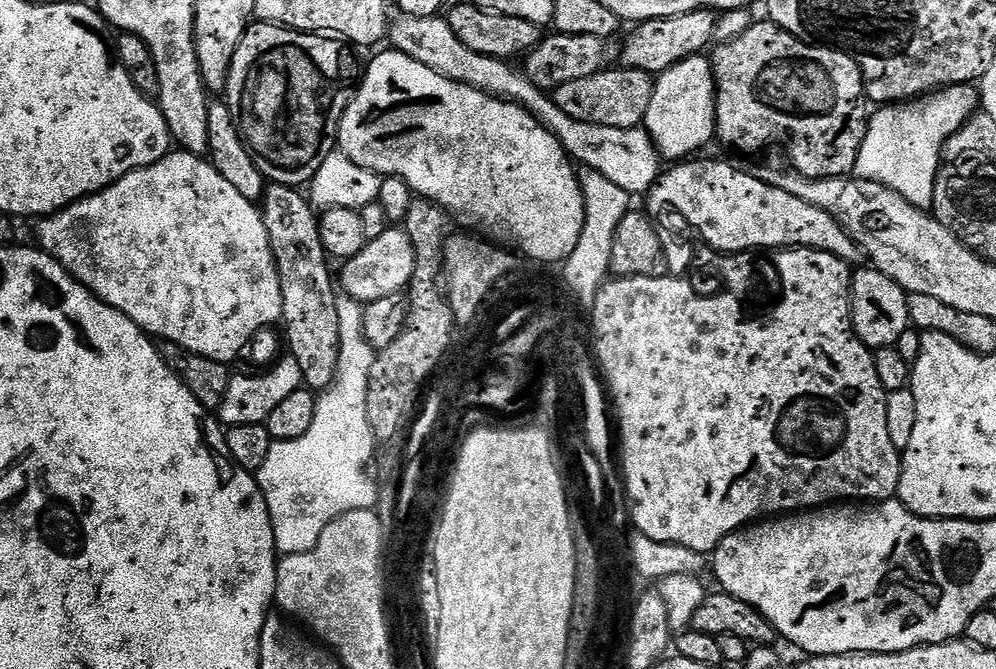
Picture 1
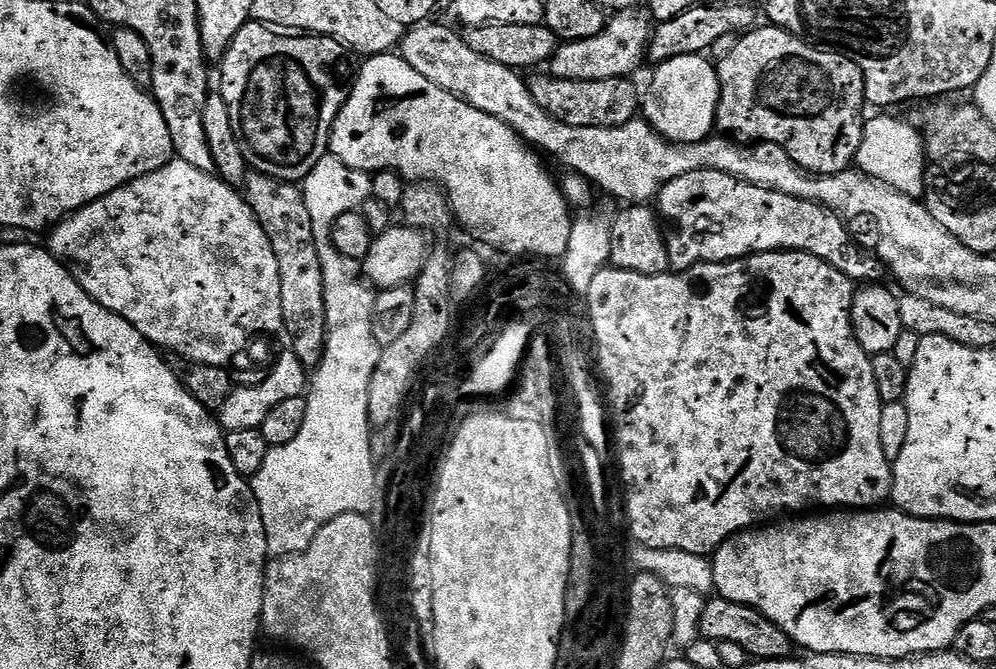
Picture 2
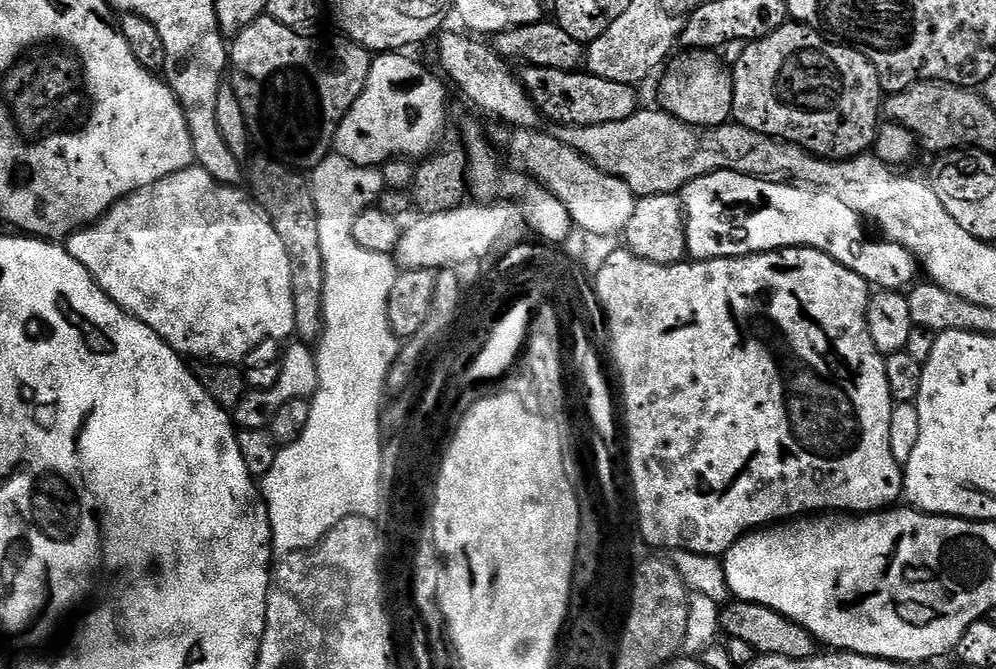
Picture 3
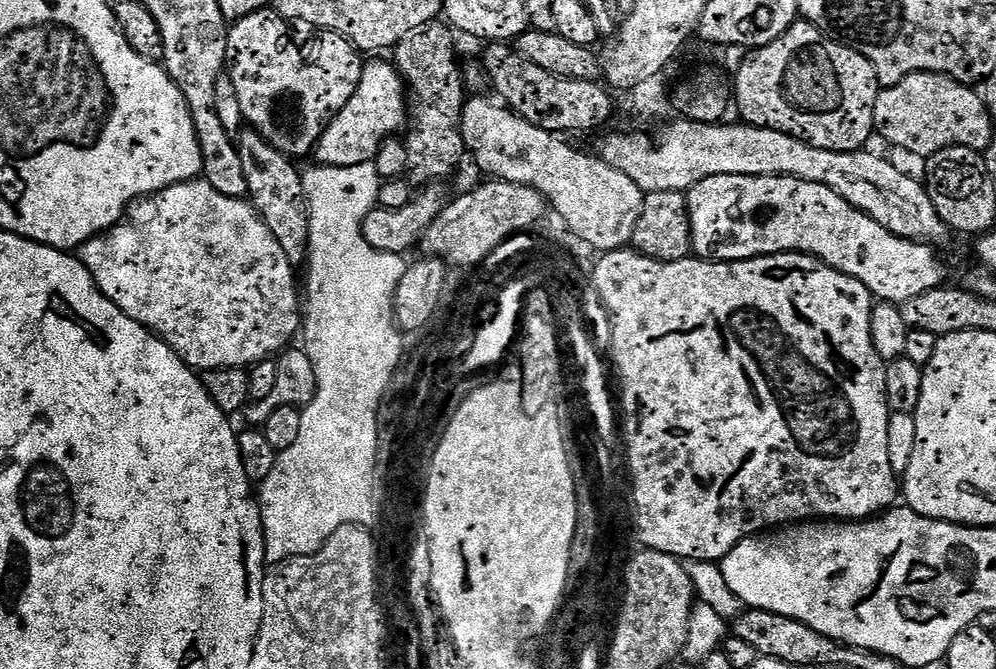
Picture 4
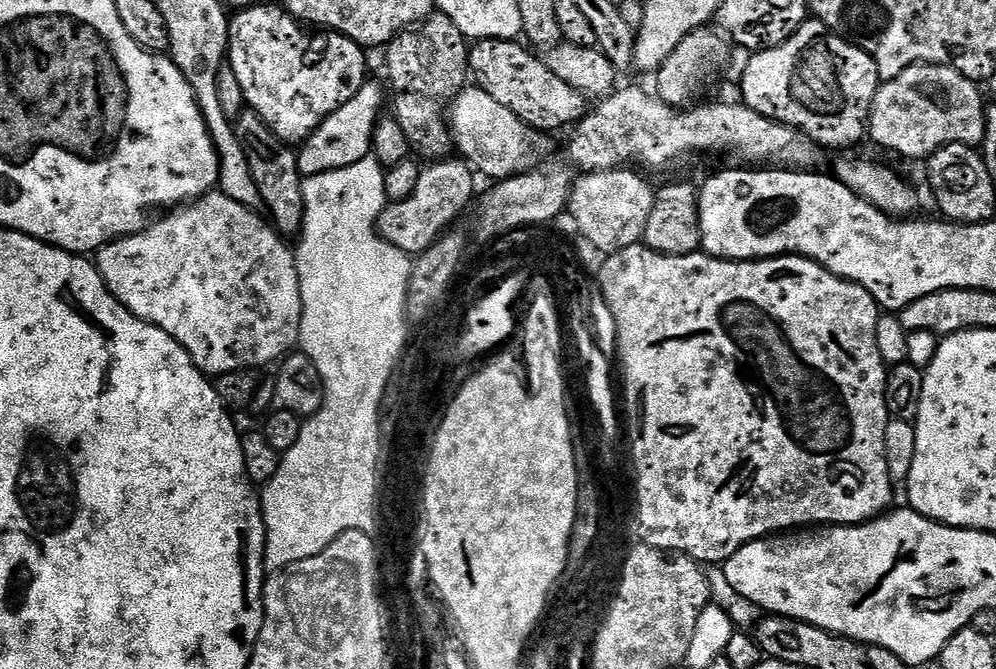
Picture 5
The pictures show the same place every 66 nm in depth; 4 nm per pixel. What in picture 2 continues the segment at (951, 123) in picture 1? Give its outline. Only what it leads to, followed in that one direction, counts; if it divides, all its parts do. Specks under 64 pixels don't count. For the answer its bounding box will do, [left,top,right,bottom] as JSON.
[856,114,926,197]

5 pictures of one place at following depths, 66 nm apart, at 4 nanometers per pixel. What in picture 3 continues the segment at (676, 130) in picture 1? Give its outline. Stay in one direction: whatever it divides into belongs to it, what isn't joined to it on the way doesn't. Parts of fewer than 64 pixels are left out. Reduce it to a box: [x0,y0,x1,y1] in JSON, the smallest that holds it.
[659,50,734,128]

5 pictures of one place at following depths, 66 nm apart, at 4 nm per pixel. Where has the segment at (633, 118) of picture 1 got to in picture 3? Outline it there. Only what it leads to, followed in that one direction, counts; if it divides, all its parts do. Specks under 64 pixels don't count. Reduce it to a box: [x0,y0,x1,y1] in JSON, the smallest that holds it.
[518,64,638,127]

